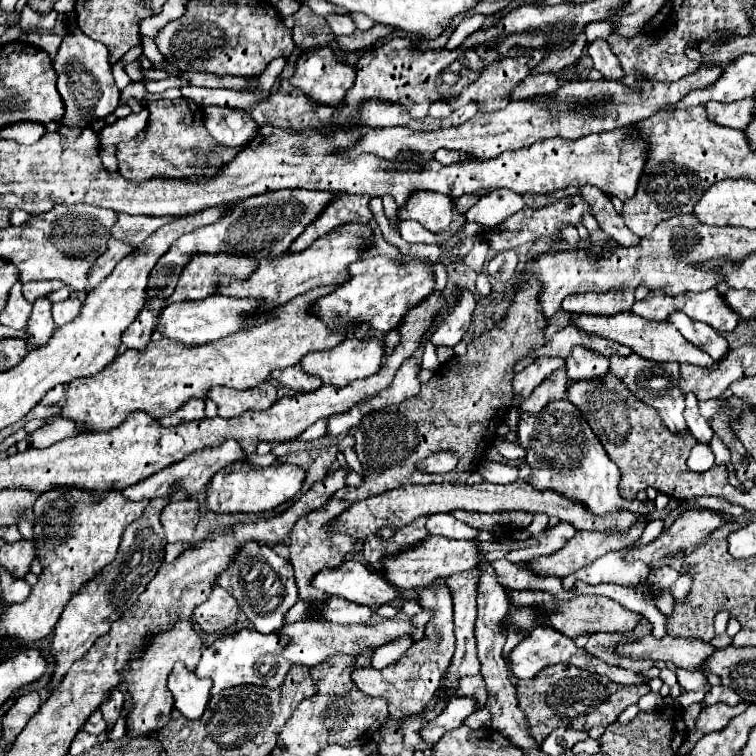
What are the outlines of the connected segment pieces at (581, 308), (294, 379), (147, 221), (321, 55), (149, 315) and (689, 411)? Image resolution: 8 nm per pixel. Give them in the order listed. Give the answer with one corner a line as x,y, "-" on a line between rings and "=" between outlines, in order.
609,291
609,293
581,293
563,299
561,309
567,313
587,313
587,315
617,315
631,311
635,299
633,291
=
299,365
273,371
271,375
273,375
273,379
277,379
283,387
289,387
289,389
293,389
293,391
297,391
297,393
317,391
317,389
323,385
321,379
317,379
315,375
305,375
=
121,213
111,227
111,237
133,247
139,247
157,227
173,221
175,217
147,217
147,215
125,215
=
321,47
299,55
289,81
317,103
337,105
355,81
355,67
341,63
331,47
=
147,303
141,313
137,315
137,319
123,331
121,335
121,343
129,349
145,349
147,343
151,341
151,333
153,333
153,323
157,323
157,315
151,309
151,303
=
689,393
685,397
687,407
685,407
685,419
687,419
687,427
693,433
693,437
699,443
709,443
713,437
713,429
709,427
709,421
699,413
699,401
693,393

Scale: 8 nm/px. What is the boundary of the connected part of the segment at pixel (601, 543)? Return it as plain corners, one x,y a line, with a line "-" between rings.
637,523
637,527
633,527
633,529
625,531
625,533
611,533
611,531
607,531
607,533
597,533
597,531
577,531
577,535
575,535
571,541
567,541
567,545
565,545
563,549
559,549
559,551
553,553
553,555
537,557
537,559
529,561
529,563
525,565
525,569
531,571
531,573
535,573
535,575
567,577
567,575
579,571
581,567
591,565
597,557
603,557
603,555
609,553
609,551
621,551
621,549
625,549
625,547
631,547
631,545
641,537
643,527
645,527
645,523

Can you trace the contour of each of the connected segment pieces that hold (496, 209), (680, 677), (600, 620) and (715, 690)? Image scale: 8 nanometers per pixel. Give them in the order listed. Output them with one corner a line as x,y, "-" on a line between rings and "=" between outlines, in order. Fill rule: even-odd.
509,189
491,191
489,195
483,195
467,212
468,223
474,222
485,227
497,227
507,217
515,215
525,207
525,201
519,193
513,193
=
679,668
676,675
679,685
686,691
697,691
708,683
706,675
702,671
689,671
=
577,595
571,601
559,601
559,609
555,615
549,615
549,625
555,627
557,631
561,631
563,635
575,639
579,635
585,633
597,633
597,631
605,631
605,633
633,633
635,627
639,625
639,621
643,621
645,617
641,613
629,611
623,605
619,605
617,601
609,599
609,597
601,597
601,595
=
711,687
709,693
705,695
703,703
705,705
713,705
713,703
719,703
719,701
723,701
723,703
737,703
741,699
737,697
737,693
733,693
733,697
729,699
729,687

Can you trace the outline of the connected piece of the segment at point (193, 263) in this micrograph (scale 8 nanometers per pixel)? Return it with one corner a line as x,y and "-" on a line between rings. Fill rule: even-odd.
195,253
185,265
185,269
181,271
181,277
173,295
163,301
163,307
169,303
187,301
187,299
205,299
213,295
221,275
233,275
237,279
245,279
255,271
257,263
259,263
257,255

